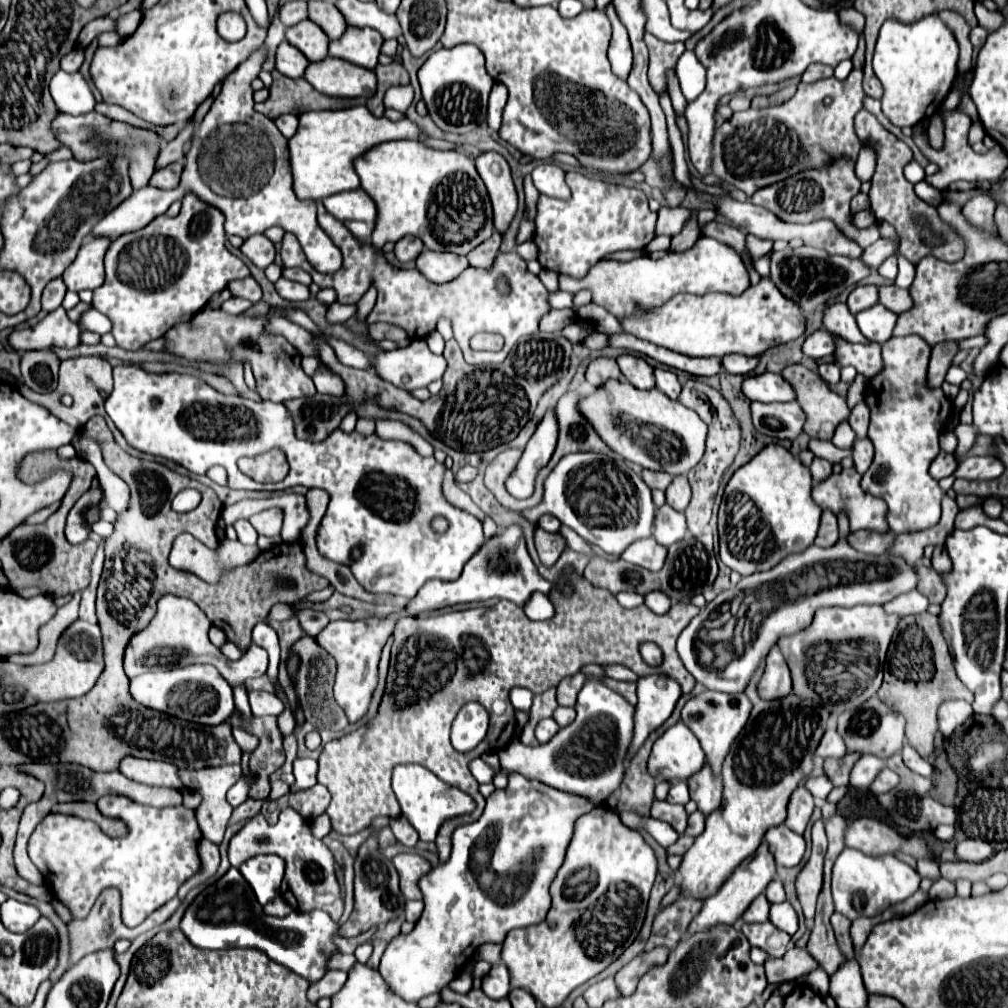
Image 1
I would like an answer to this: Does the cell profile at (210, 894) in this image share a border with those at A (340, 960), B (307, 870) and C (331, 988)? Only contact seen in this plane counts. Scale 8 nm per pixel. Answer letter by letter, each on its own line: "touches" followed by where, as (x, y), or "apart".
A: touches (327, 960)
B: touches (317, 908)
C: touches (318, 979)

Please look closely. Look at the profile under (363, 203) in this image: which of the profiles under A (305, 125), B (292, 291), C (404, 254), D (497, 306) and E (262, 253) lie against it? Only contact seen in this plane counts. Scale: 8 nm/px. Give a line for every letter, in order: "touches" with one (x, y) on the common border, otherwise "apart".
A: touches (340, 192)
B: apart
C: apart
D: touches (343, 224)
E: apart

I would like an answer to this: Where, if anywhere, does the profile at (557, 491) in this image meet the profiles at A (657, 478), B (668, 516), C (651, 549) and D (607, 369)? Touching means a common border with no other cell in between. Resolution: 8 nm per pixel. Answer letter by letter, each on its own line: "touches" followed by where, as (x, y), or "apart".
A: touches (645, 482)
B: touches (653, 521)
C: touches (633, 542)
D: apart

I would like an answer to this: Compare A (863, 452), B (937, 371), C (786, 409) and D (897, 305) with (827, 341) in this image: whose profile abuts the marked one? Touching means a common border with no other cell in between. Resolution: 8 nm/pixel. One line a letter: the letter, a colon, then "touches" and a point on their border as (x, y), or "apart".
A: apart
B: apart
C: apart
D: apart

